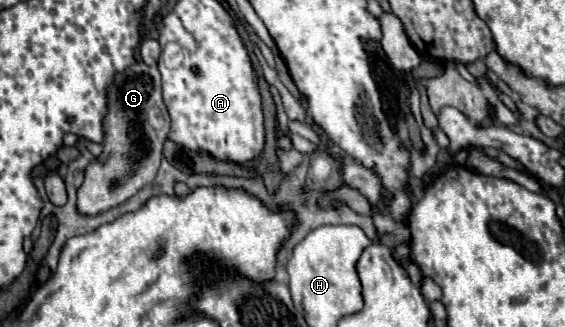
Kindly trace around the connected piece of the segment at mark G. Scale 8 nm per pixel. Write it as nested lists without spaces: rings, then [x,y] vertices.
[[[138,66],[138,74],[132,74],[132,68],[116,74],[112,86],[108,88],[108,114],[104,118],[104,152],[96,162],[86,168],[86,178],[82,188],[78,190],[78,210],[82,214],[100,214],[106,212],[128,198],[132,198],[140,188],[150,184],[156,178],[160,158],[162,158],[162,144],[170,132],[170,118],[168,110],[162,102],[160,90],[160,74],[158,68]]]

